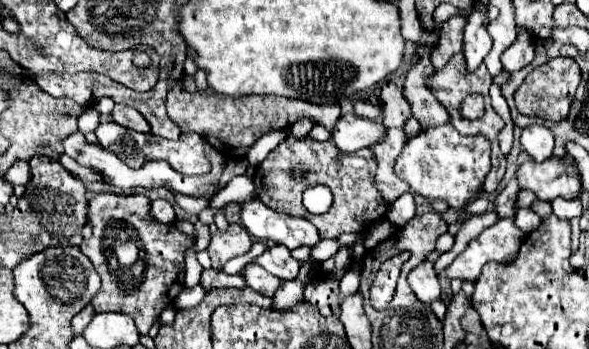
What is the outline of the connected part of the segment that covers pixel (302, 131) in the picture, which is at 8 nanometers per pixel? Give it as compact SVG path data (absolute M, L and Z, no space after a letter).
M304 119L304 121L300 121L300 123L296 123L296 125L292 125L292 129L286 133L286 137L296 137L296 139L300 139L300 137L306 137L308 133L310 133L310 129L312 129L312 121L308 121L308 119Z

